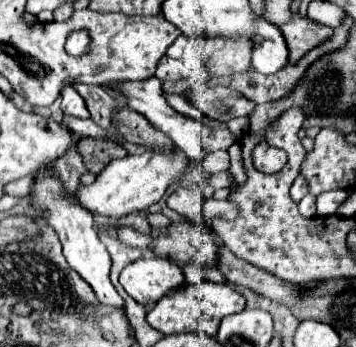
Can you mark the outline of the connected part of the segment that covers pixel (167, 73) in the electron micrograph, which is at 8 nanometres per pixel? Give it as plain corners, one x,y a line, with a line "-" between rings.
162,57
160,63
158,63
158,69
156,69
156,77
160,81
178,81
182,79
182,63
178,59
172,59
172,57

